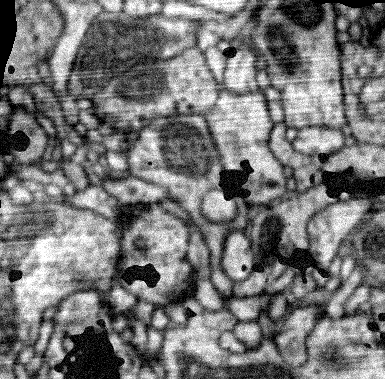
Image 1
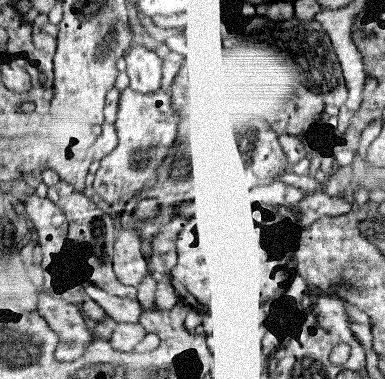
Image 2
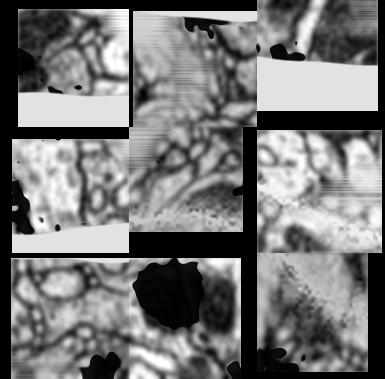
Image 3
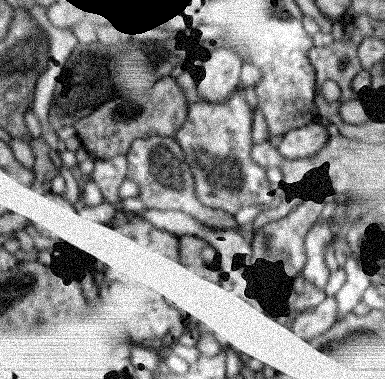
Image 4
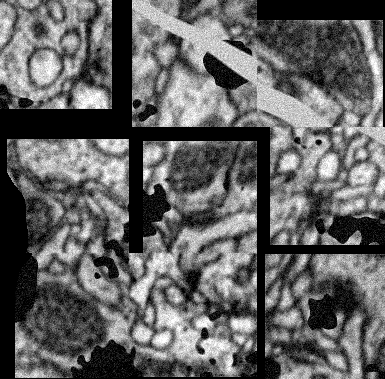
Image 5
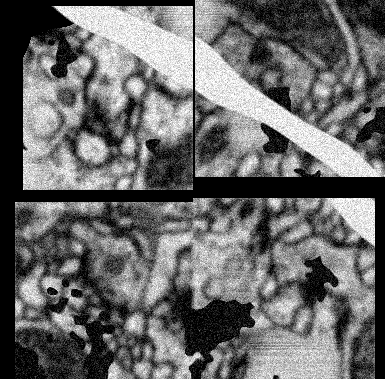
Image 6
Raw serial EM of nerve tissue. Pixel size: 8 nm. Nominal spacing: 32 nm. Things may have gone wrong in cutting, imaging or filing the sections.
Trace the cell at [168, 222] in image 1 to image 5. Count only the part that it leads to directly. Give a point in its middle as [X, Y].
[290, 206]

